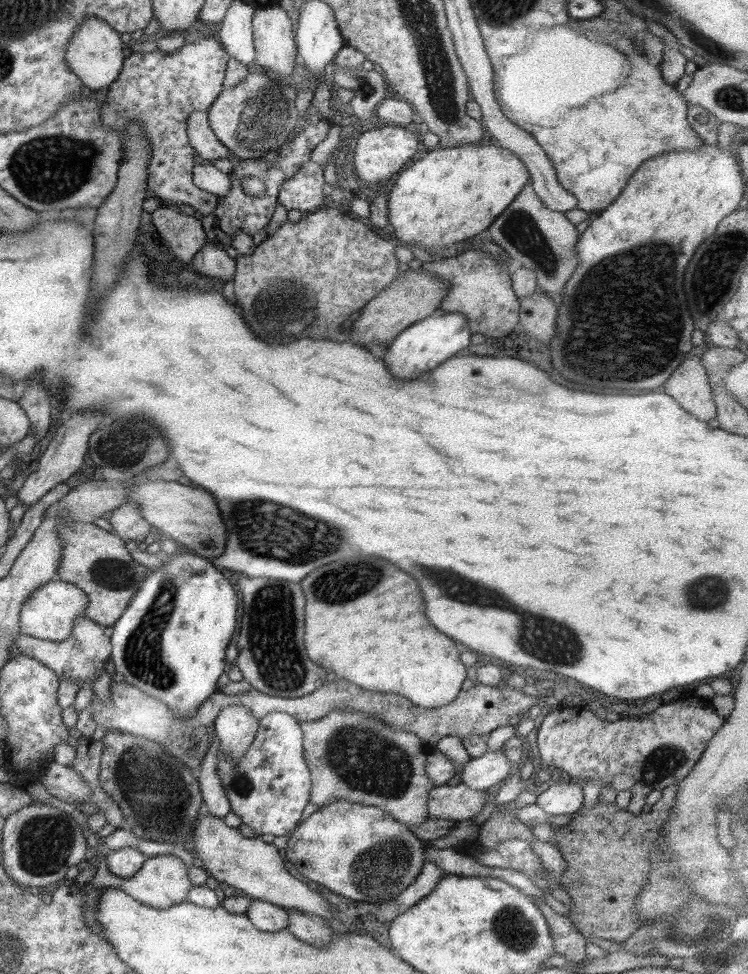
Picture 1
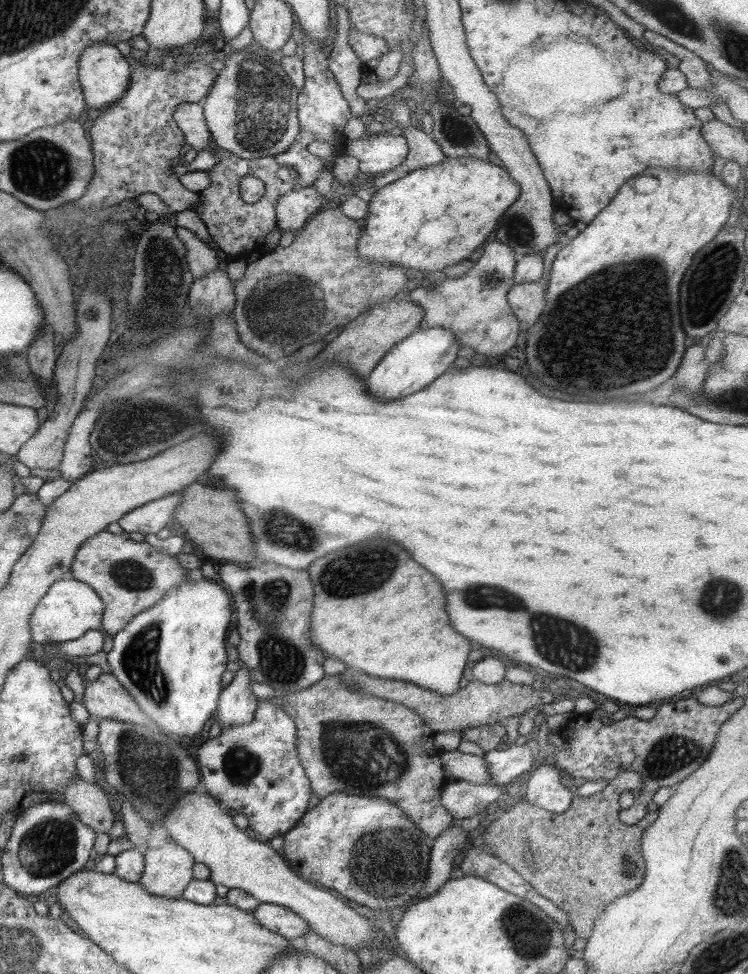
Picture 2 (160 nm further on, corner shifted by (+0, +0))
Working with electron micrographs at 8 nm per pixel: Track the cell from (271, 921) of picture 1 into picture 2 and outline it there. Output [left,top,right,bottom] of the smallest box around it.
[252,903,309,941]

